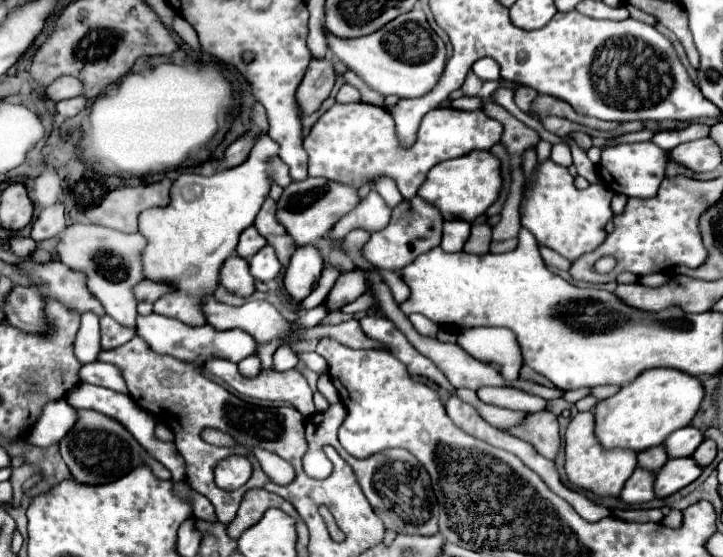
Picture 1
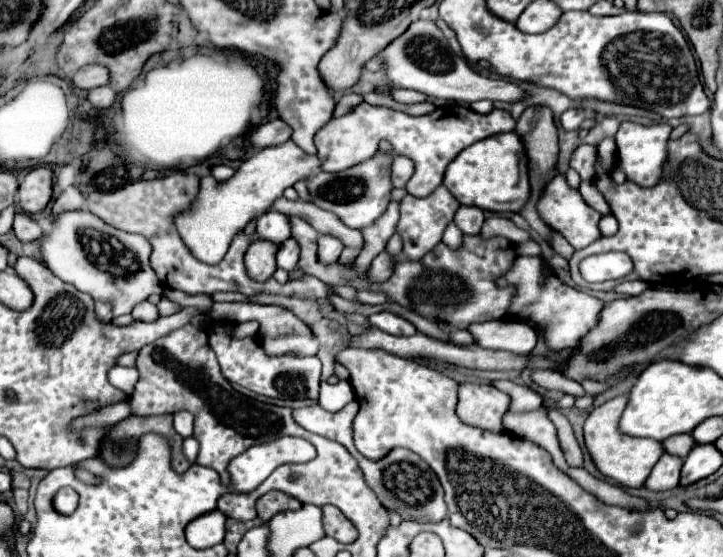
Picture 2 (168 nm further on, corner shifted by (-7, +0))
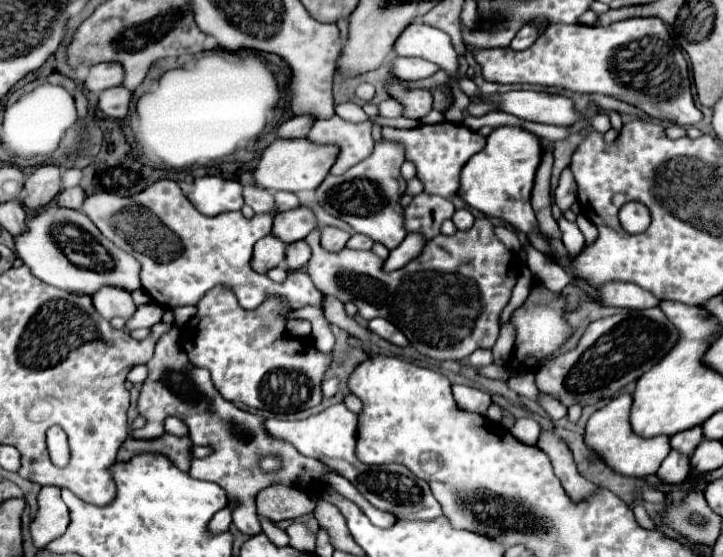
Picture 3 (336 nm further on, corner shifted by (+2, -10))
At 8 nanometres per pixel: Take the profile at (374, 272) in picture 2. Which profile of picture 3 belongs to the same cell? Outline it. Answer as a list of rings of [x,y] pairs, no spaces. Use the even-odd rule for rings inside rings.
[[[408,234],[398,248],[390,250],[390,258],[384,260],[382,270],[384,270],[384,272],[392,272],[392,270],[402,268],[404,264],[408,264],[410,260],[414,260],[414,258],[422,252],[424,244],[426,244],[426,240],[424,240],[420,234]]]

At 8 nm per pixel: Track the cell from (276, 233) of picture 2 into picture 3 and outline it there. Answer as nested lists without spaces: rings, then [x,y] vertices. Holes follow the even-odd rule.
[[[296,208],[276,214],[272,234],[276,234],[276,238],[280,238],[280,242],[284,244],[292,244],[296,240],[302,240],[314,228],[316,228],[314,214],[308,208]]]

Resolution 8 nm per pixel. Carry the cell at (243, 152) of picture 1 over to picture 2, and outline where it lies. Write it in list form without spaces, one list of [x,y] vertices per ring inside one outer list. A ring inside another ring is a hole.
[[[277,118],[277,120],[271,120],[267,124],[257,126],[251,134],[251,142],[257,150],[261,150],[265,146],[277,146],[277,144],[287,142],[291,138],[291,132],[293,130],[281,118]]]

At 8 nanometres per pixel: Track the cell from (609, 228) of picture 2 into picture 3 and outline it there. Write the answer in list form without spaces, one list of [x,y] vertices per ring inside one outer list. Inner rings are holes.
[[[579,214],[577,216],[576,223],[584,235],[586,245],[593,244],[598,237],[598,230],[596,226],[592,224],[592,222],[590,222],[584,214]]]

